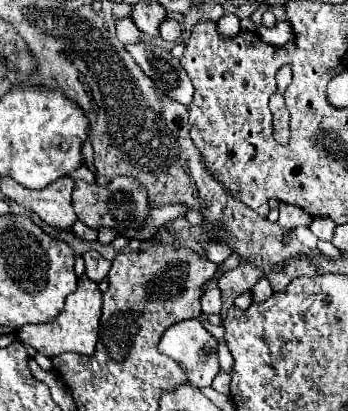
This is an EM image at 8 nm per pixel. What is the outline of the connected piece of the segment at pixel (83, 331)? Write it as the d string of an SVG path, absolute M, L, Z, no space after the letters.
M82 278L78 282L76 292L72 292L66 298L64 312L56 322L50 324L28 324L18 330L18 340L24 344L30 344L36 348L36 352L44 356L58 356L62 352L76 352L84 356L92 356L96 342L98 342L98 330L100 330L100 314L102 314L102 292L98 290L98 284L90 278Z

